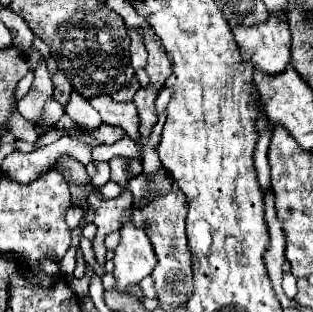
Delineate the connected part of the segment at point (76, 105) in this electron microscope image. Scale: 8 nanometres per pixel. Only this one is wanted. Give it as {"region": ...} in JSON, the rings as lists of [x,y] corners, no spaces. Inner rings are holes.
{"region":[[[77,90],[71,92],[71,98],[65,106],[65,112],[83,128],[83,130],[95,130],[101,124],[101,118],[97,110],[89,104],[85,96],[81,96]]]}

